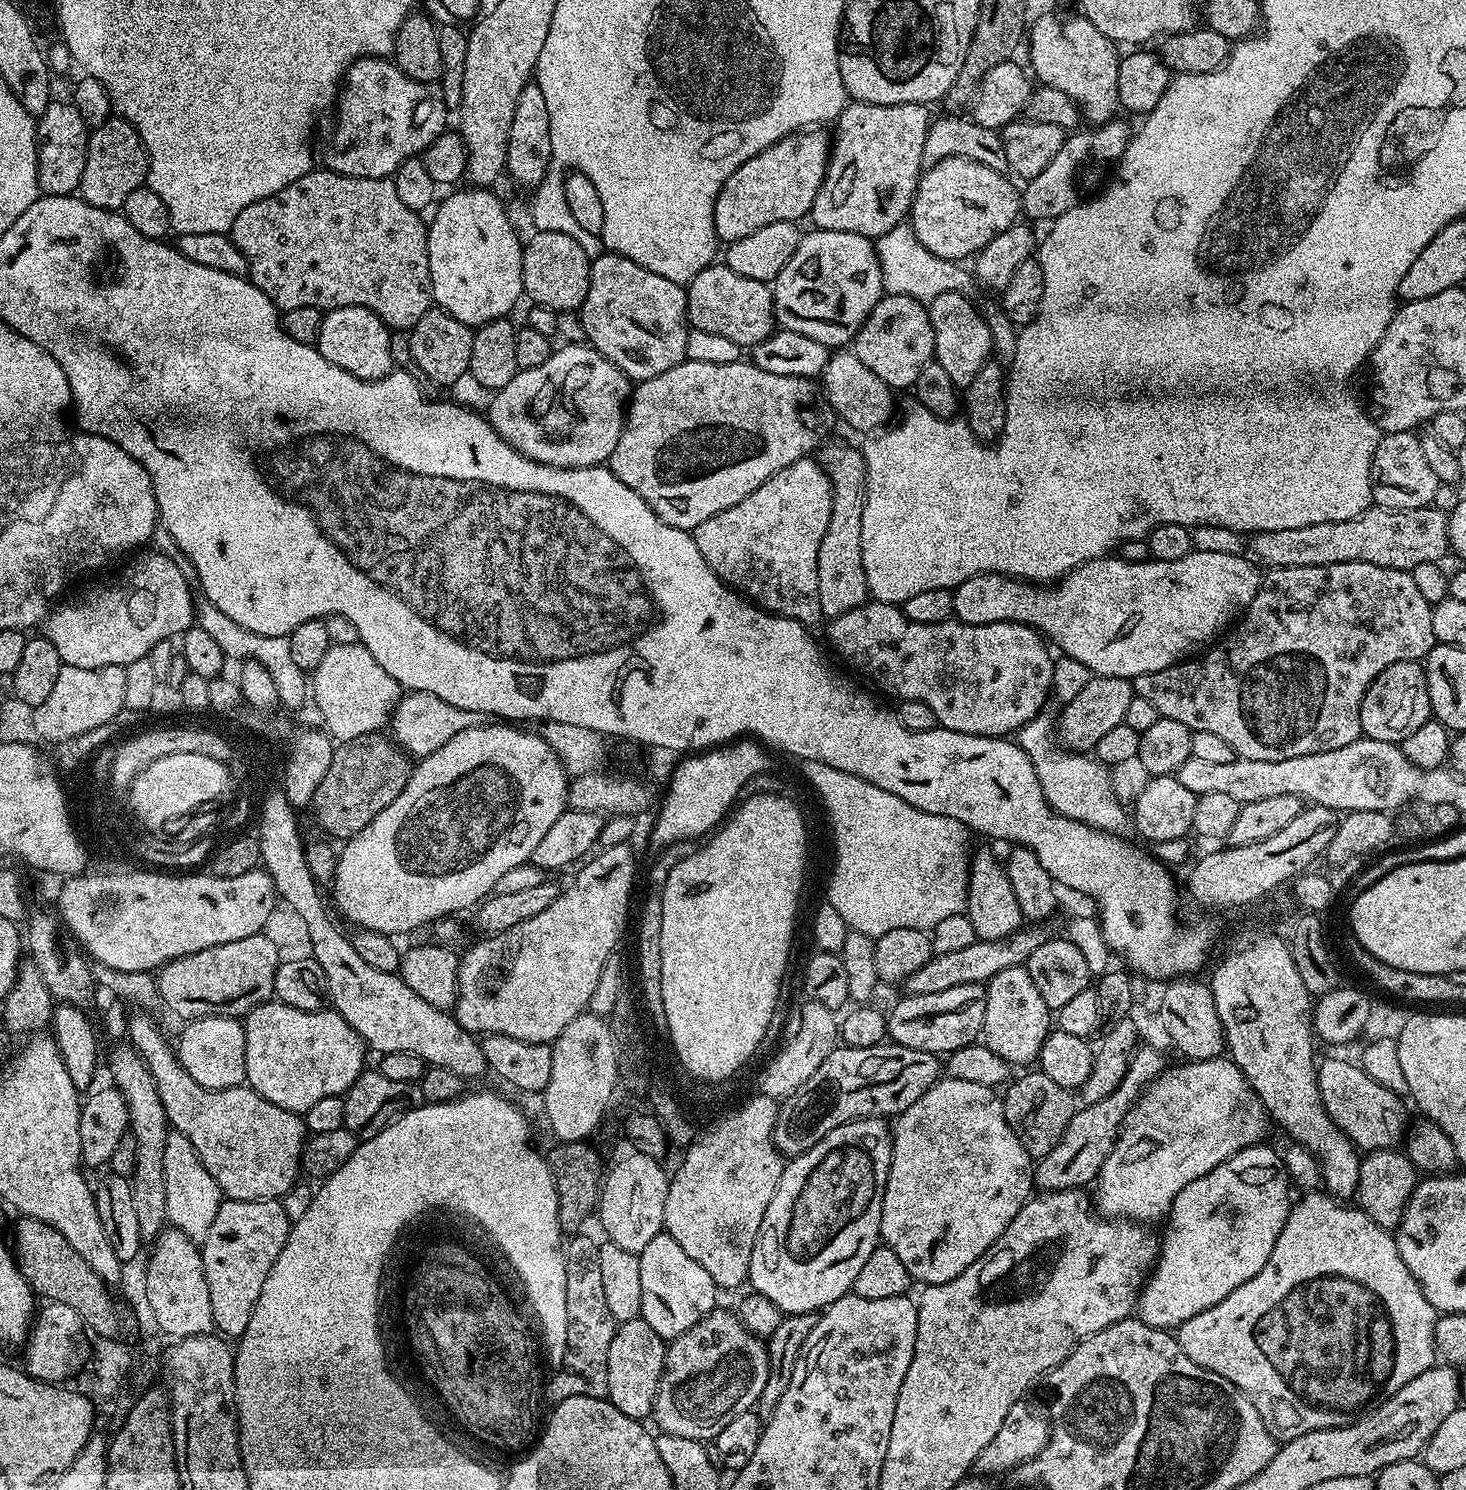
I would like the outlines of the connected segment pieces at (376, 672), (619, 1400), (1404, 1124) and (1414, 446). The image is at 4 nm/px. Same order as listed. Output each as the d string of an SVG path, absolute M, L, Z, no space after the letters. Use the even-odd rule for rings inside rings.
M333 643L326 650L325 657L310 676L310 700L316 703L320 716L324 719L323 727L333 741L343 742L369 732L380 732L389 723L392 711L400 702L402 689L400 683L366 650L363 644Z
M642 1318L623 1321L610 1342L610 1358L606 1358L608 1367L607 1399L622 1414L643 1421L651 1417L654 1398L658 1394L658 1382L664 1369L666 1342ZM645 1416L645 1417L644 1417Z
M1332 1056L1329 1060L1320 1060L1316 1070L1318 1090L1322 1094L1322 1106L1326 1106L1326 1114L1340 1129L1348 1135L1349 1140L1356 1145L1361 1153L1376 1152L1379 1148L1396 1148L1405 1139L1406 1129L1409 1127L1408 1112L1397 1093L1392 1092L1386 1086L1382 1086L1370 1074L1366 1074L1359 1063L1351 1064L1348 1060L1339 1060Z
M1415 431L1381 435L1372 459L1372 499L1382 508L1427 508L1432 503L1440 480L1430 470Z

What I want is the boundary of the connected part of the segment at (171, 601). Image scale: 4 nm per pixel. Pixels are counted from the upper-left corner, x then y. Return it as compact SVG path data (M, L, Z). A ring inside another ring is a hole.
M159 550L149 551L141 551L141 556L130 561L117 580L86 593L73 604L49 611L42 632L54 642L61 665L124 668L147 657L160 640L172 640L193 627L197 619L193 585L188 584L170 558Z

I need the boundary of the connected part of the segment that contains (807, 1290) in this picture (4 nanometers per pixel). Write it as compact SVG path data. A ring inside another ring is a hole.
M862 1116L858 1120L846 1122L834 1130L830 1130L830 1134L826 1134L826 1138L822 1138L822 1142L810 1146L810 1150L806 1150L801 1156L791 1157L784 1165L784 1173L778 1182L778 1190L774 1190L774 1198L770 1198L770 1206L766 1206L766 1214L762 1218L758 1238L754 1242L747 1279L751 1291L770 1298L770 1302L774 1302L774 1306L778 1306L780 1313L789 1316L806 1314L807 1312L819 1313L821 1310L828 1308L838 1298L849 1295L854 1286L854 1278L858 1278L862 1266L866 1263L866 1258L870 1258L872 1251L881 1243L882 1198L886 1190L886 1178L890 1174L891 1161L892 1128L887 1119L879 1116Z

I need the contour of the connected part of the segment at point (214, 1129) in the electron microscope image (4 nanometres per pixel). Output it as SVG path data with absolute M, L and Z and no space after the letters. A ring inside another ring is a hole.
M144 1010L137 1013L137 1016L132 1014L128 1017L127 1039L146 1062L154 1078L154 1086L158 1086L158 1096L162 1098L169 1125L190 1138L190 1146L198 1150L202 1166L206 1166L214 1182L218 1182L221 1193L230 1200L280 1200L302 1176L306 1143L303 1119L295 1112L282 1110L282 1106L274 1106L274 1102L266 1102L266 1098L247 1086L213 1090L196 1084L194 1078L190 1078L188 1071L180 1064L179 1055L173 1049L172 1052L168 1049L168 1042L163 1034L148 1021L149 1013Z

